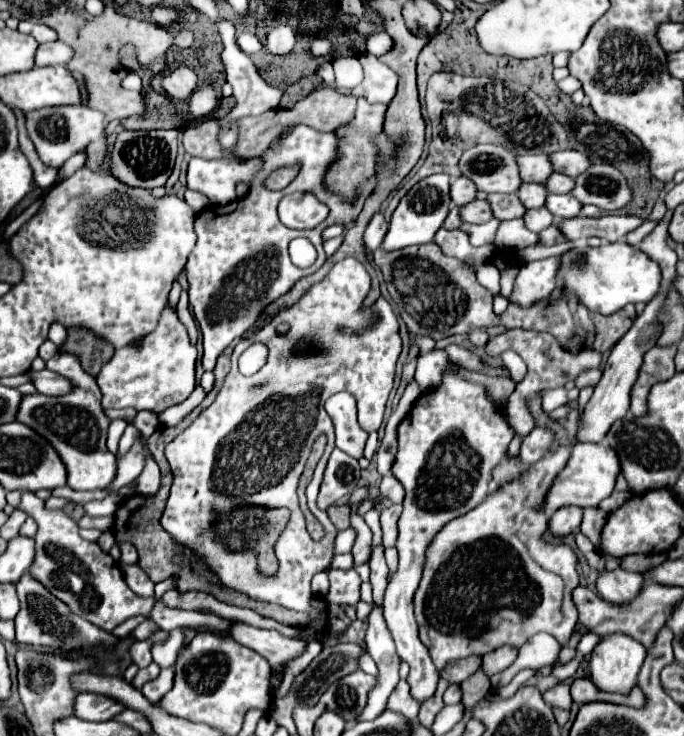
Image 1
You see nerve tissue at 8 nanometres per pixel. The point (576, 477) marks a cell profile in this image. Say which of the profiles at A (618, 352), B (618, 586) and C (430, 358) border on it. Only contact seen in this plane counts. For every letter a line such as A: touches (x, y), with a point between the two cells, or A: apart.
A: touches (587, 442)
B: apart
C: apart

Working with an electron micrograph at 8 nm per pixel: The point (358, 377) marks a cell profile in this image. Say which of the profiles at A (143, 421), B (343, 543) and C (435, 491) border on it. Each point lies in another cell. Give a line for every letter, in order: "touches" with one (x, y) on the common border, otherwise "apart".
A: apart
B: touches (334, 543)
C: apart

